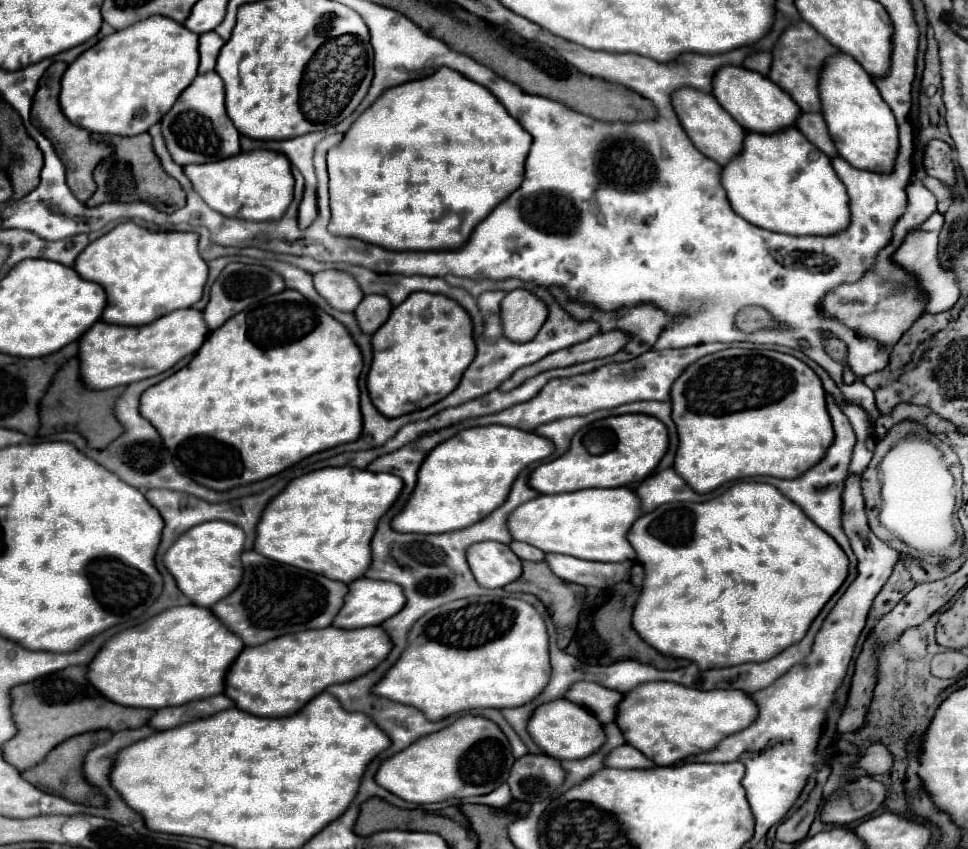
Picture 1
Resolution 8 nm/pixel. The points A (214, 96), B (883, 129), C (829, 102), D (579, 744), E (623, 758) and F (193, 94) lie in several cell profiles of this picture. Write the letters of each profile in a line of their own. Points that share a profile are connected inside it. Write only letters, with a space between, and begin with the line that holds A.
A F
B C
D
E

